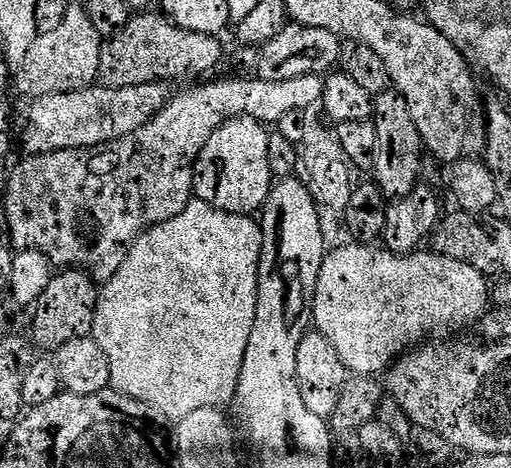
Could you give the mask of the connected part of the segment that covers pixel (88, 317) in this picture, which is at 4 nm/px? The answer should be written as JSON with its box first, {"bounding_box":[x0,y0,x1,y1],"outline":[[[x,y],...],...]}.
{"bounding_box":[32,269,100,352],"outline":[[[63,269],[51,277],[44,296],[40,296],[33,307],[34,334],[32,341],[39,351],[57,352],[68,340],[88,338],[94,333],[94,317],[100,297],[99,287],[85,270]]]}

